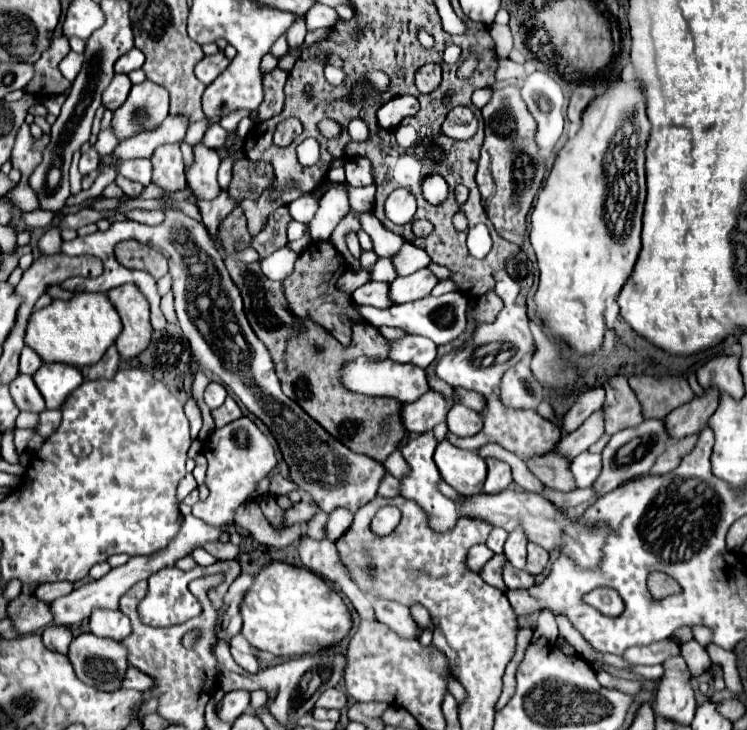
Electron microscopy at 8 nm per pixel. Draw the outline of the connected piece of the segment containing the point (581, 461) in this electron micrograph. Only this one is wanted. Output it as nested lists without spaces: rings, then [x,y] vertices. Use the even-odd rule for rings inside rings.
[[[582,452],[572,460],[570,466],[578,488],[586,488],[592,486],[602,470],[602,456],[600,454],[592,454],[592,452]]]

